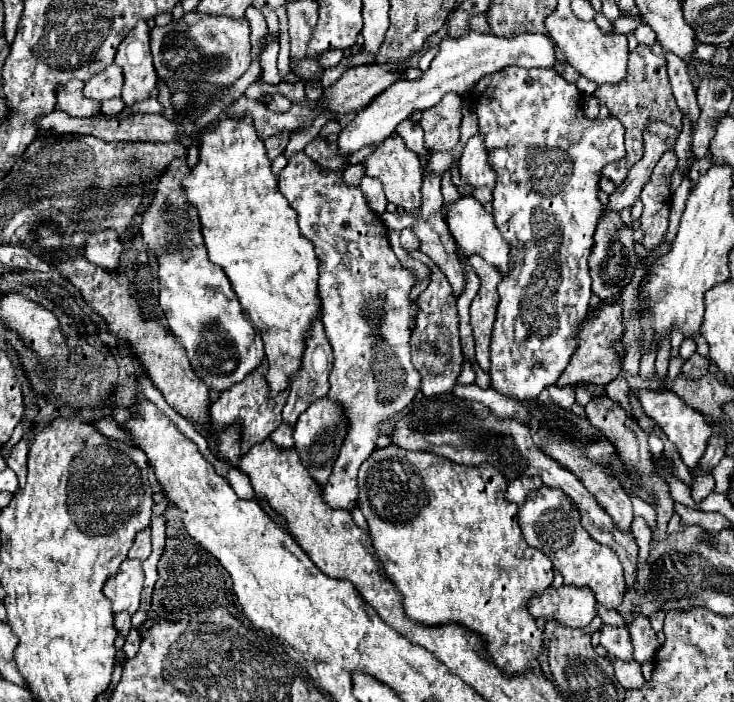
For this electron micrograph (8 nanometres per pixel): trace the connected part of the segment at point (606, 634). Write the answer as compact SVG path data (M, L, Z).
M602 624L600 628L600 644L612 654L614 658L620 660L632 660L632 642L626 626L610 626Z

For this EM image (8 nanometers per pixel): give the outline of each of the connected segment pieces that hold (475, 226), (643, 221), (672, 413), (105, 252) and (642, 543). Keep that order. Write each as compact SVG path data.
M460 196L458 200L450 202L446 206L446 212L444 212L444 220L448 224L448 230L452 234L452 238L456 240L458 248L470 256L470 254L478 254L482 256L486 262L494 264L502 276L506 276L510 272L510 246L508 242L502 238L502 234L498 232L496 224L494 224L494 218L490 212L484 210L484 206L474 198L474 196Z
M674 150L666 152L658 166L654 168L654 174L650 182L644 186L640 200L644 204L644 212L640 218L640 228L644 230L644 248L652 250L656 248L668 230L668 214L670 214L670 176L676 168L676 154Z
M638 390L636 392L638 400L642 402L646 414L660 426L660 430L666 434L666 438L676 446L682 462L688 466L688 468L694 468L704 450L706 450L706 444L708 444L708 438L712 436L712 426L706 422L706 418L696 412L694 408L690 408L680 396L676 396L674 392L654 392L654 390Z
M102 230L98 234L92 234L84 242L84 256L106 270L116 270L118 258L122 252L122 244L118 240L118 234L114 230Z
M634 518L634 522L632 522L632 534L634 534L634 538L638 542L638 548L640 548L640 560L646 560L648 550L650 550L652 530L644 522L644 518Z

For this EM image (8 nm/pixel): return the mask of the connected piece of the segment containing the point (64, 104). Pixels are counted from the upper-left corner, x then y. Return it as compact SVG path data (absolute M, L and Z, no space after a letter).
M70 80L68 84L62 84L56 94L56 110L66 112L68 116L92 116L100 110L100 104L96 100L90 100L82 96L84 82L82 80Z

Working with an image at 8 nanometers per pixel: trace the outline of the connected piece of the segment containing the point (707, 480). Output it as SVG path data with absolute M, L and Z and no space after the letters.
M698 466L694 470L690 470L692 474L692 498L696 504L700 504L712 490L714 490L714 476L710 474L702 474L702 470L698 470Z

